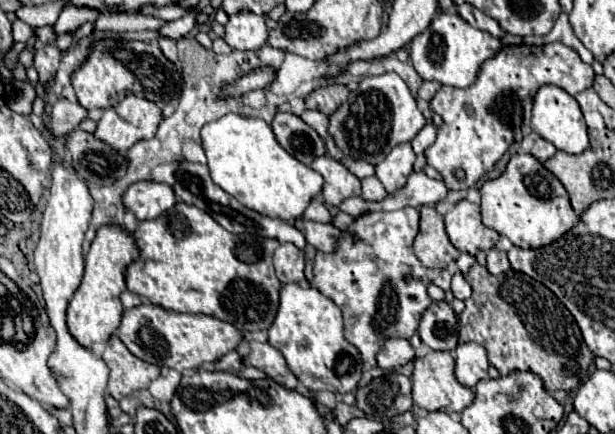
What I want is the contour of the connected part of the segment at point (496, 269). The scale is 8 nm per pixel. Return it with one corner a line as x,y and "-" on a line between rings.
493,247
487,251
487,269
491,275
499,275
499,273
505,273
509,271
509,259
507,259
507,253

